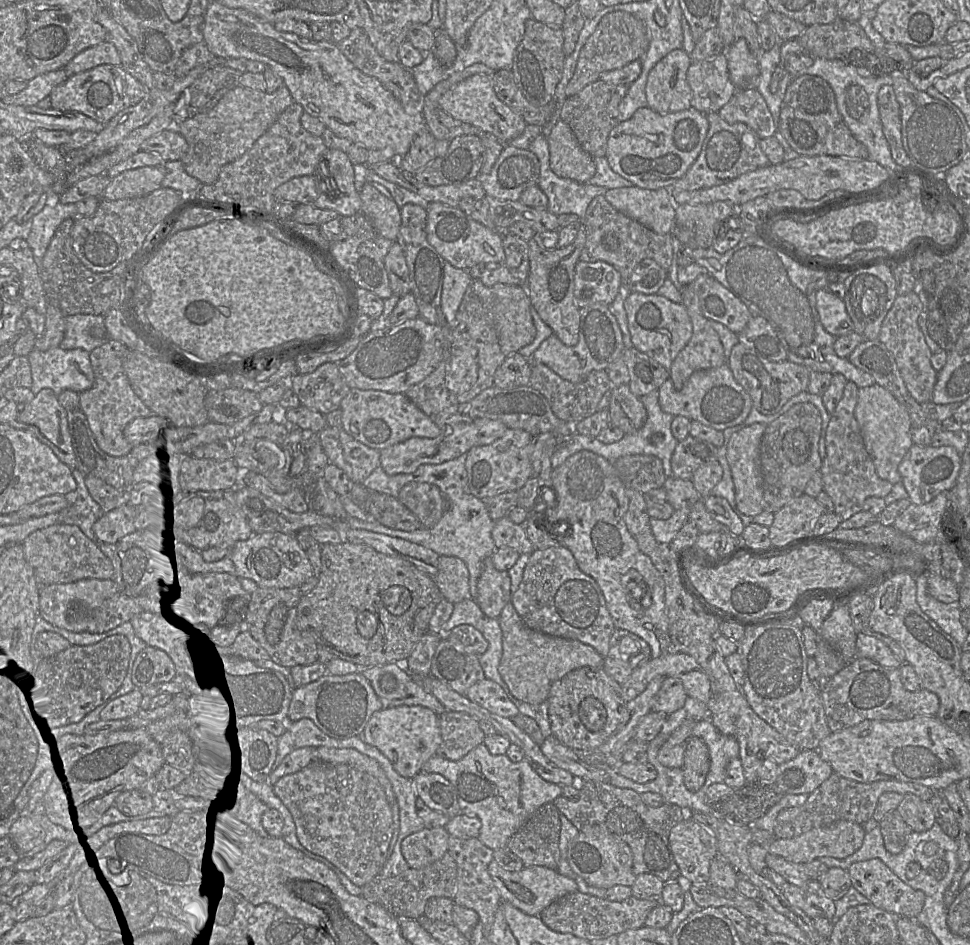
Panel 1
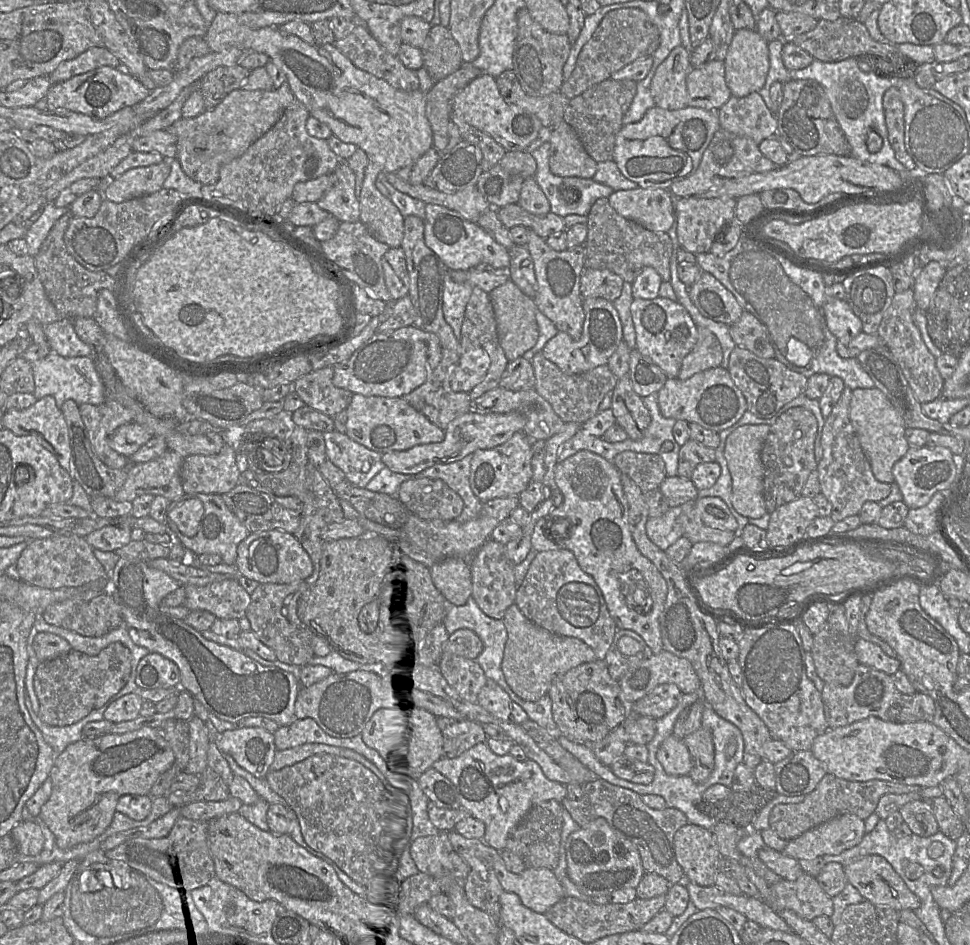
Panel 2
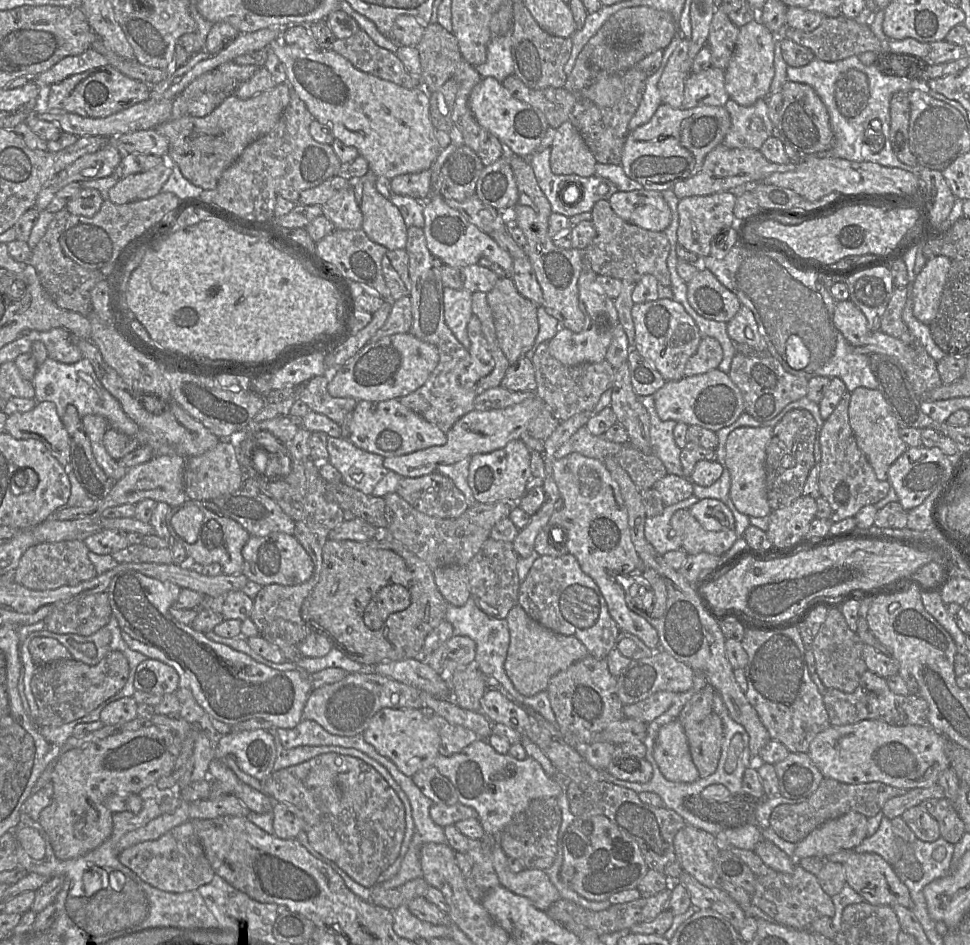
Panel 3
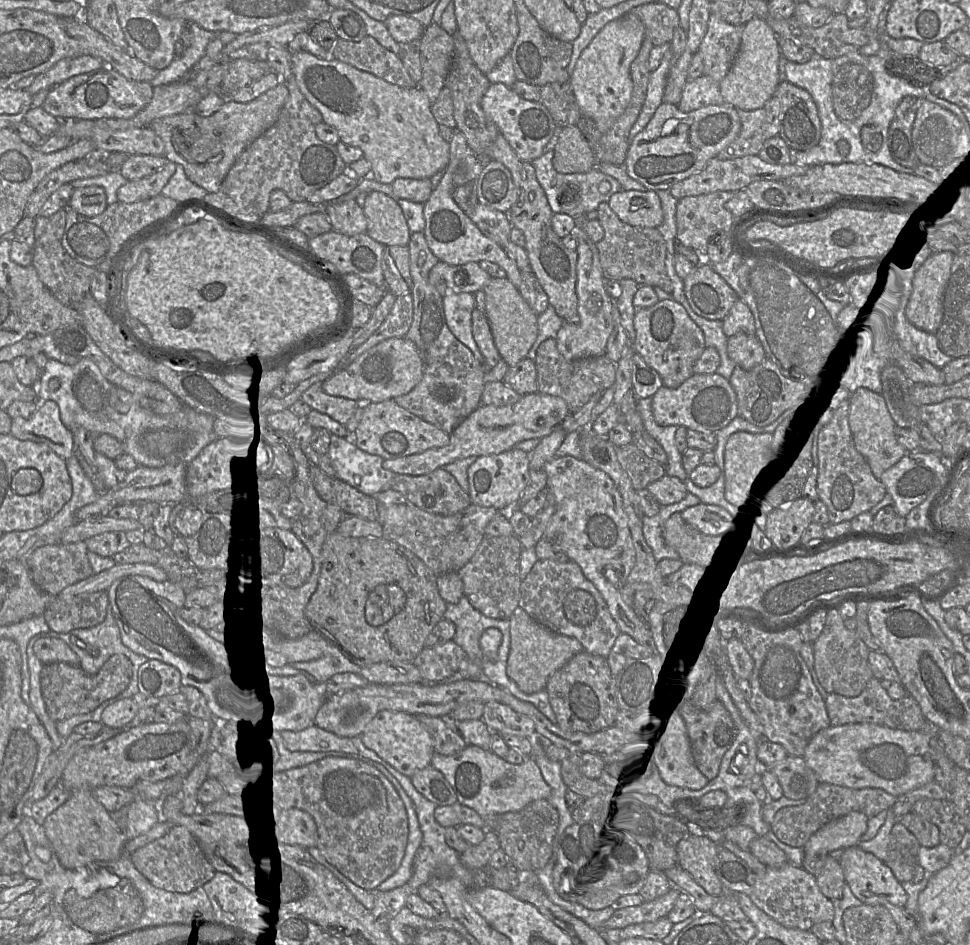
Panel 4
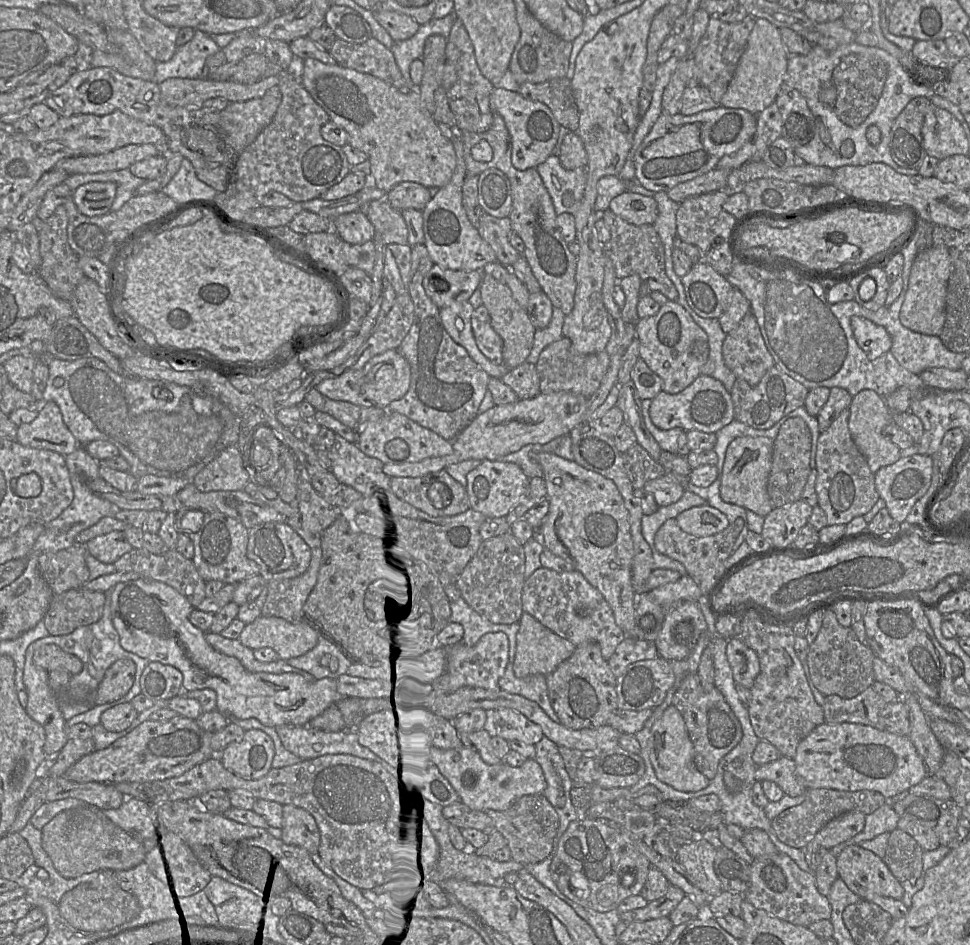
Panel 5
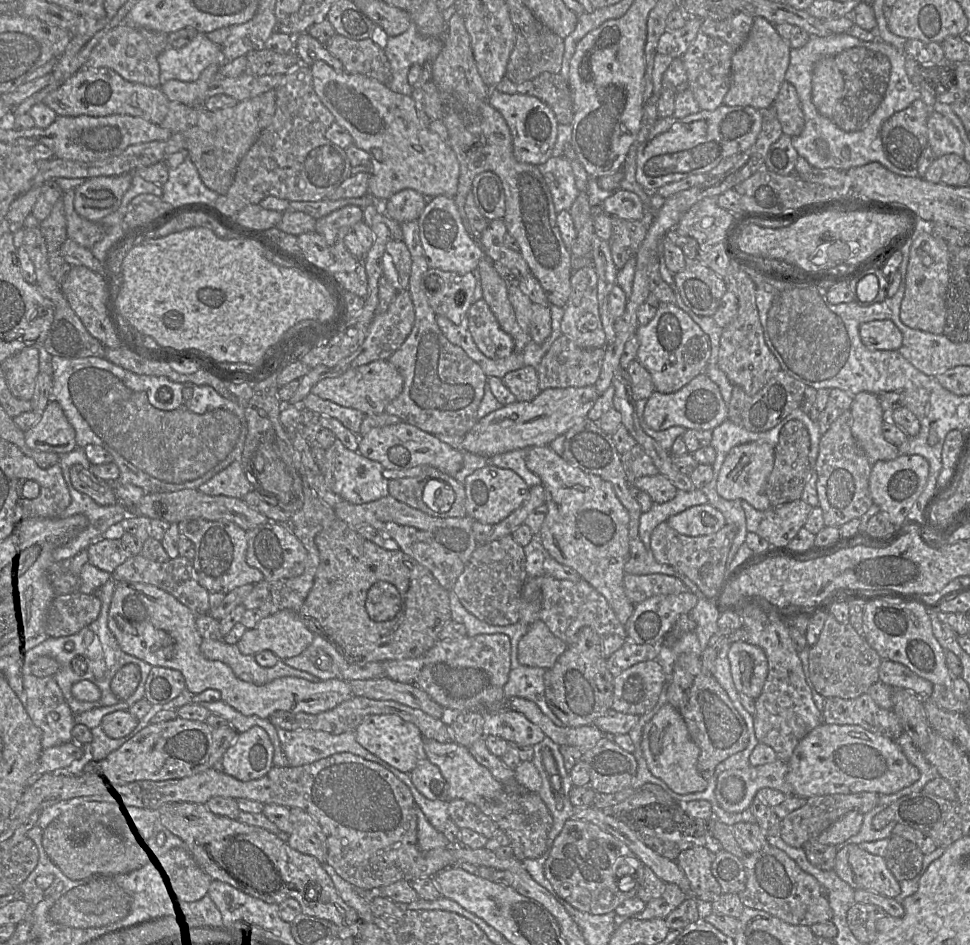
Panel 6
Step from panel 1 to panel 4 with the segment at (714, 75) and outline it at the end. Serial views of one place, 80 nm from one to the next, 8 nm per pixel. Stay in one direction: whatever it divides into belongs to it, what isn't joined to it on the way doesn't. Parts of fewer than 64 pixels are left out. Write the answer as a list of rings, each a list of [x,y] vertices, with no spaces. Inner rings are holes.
[[[701,75],[686,82],[678,108],[691,112],[708,105],[722,105],[725,101],[720,92],[720,82],[707,75]]]

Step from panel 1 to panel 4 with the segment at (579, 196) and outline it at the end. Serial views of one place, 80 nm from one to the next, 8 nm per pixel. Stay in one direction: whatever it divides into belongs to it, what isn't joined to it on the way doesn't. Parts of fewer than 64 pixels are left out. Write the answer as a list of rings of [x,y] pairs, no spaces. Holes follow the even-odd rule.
[[[548,150],[531,163],[535,169],[538,182],[544,189],[548,203],[554,214],[563,213],[573,218],[583,217],[588,212],[597,211],[600,203],[608,203],[613,194],[623,190],[615,178],[602,173],[596,167],[586,173],[560,173],[553,166],[553,156],[554,151]],[[602,181],[606,181],[611,185],[610,191],[606,194],[600,193],[598,189]]]

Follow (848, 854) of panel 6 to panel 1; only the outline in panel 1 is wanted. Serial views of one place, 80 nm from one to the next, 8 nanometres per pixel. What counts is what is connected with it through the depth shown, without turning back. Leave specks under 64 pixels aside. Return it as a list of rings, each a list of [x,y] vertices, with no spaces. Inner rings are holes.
[[[872,858],[855,862],[848,869],[852,887],[865,896],[875,907],[900,917],[915,919],[922,911],[925,894],[905,884],[882,860]]]

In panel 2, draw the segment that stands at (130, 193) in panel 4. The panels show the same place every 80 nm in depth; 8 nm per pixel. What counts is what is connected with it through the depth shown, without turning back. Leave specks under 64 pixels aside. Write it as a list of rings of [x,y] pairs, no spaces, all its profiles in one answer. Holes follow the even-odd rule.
[[[168,159],[158,164],[129,169],[113,180],[103,193],[103,199],[121,203],[150,195],[163,188],[169,173]]]

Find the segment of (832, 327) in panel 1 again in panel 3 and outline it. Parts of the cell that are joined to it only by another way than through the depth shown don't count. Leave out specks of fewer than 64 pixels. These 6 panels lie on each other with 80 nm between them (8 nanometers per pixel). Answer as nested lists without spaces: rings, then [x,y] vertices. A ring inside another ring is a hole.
[[[850,300],[836,302],[833,319],[837,329],[852,346],[861,344],[870,333],[867,318]]]

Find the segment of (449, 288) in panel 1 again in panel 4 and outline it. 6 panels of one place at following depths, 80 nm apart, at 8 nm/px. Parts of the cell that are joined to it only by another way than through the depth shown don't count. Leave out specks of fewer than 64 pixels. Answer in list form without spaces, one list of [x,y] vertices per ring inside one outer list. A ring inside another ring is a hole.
[[[473,293],[448,294],[443,297],[443,308],[446,324],[462,344],[470,349],[475,359],[484,364],[484,357],[480,352],[472,334],[472,312],[476,308]]]

